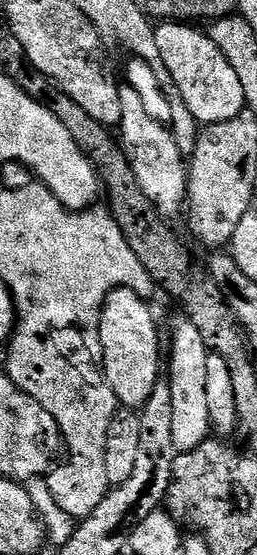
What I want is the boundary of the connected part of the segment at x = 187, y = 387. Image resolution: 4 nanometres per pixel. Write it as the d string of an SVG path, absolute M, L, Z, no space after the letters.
M179 319L173 327L173 344L167 347L167 378L171 385L171 437L178 452L183 452L199 446L211 435L206 391L207 357L211 351L205 347L191 319Z

